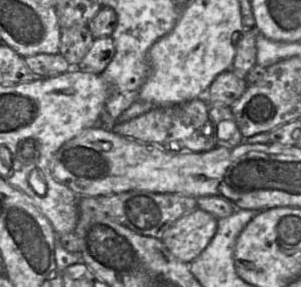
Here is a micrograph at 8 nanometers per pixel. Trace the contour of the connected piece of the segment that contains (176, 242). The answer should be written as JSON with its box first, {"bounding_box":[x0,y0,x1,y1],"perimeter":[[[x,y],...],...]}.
{"bounding_box":[160,207,217,264],"perimeter":[[[197,207],[177,219],[160,240],[177,260],[190,264],[213,238],[217,223],[212,214]]]}

